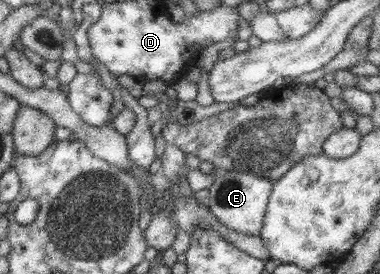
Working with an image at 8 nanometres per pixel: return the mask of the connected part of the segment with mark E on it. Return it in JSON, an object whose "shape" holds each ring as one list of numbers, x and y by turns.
{"shape":[[224,170,214,177,213,184,207,189,209,193,205,204,209,213,225,227,235,233,259,235,263,227,263,218,273,182,253,174,235,170]]}

